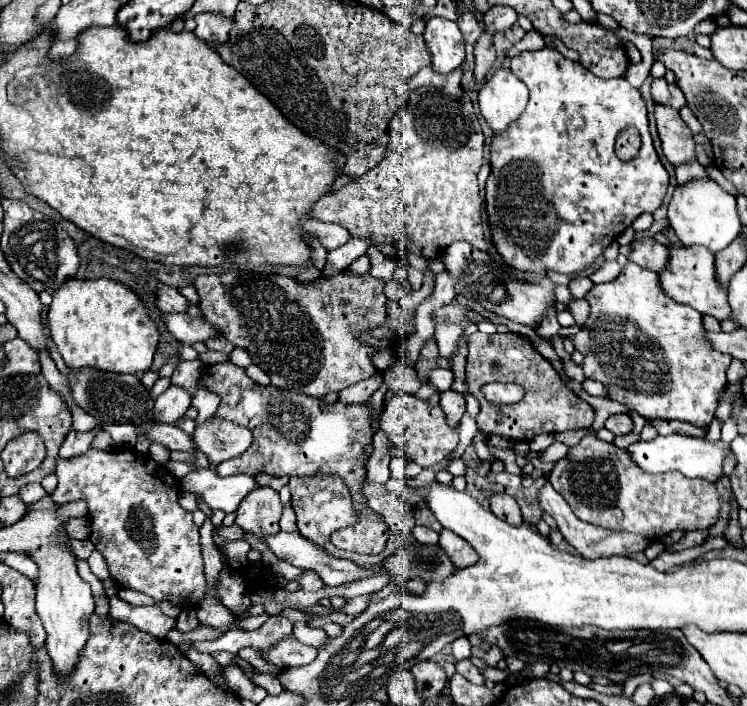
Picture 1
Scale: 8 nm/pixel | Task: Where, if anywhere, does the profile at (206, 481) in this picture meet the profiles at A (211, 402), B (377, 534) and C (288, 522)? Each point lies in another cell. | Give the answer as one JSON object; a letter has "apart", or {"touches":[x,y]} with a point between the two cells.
{"A":"apart","B":{"touches":[233,474]},"C":"apart"}

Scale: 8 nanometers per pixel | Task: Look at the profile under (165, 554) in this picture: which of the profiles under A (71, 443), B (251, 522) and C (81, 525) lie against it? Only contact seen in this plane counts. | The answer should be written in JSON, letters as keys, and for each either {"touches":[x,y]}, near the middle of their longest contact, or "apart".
{"A":{"touches":[75,456]},"B":"apart","C":{"touches":[89,529]}}

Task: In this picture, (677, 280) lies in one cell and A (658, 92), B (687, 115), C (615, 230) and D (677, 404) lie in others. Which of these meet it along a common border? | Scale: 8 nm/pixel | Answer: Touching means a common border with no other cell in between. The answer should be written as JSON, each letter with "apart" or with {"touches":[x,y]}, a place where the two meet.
{"A":"apart","B":"apart","C":"apart","D":{"touches":[674,298]}}

